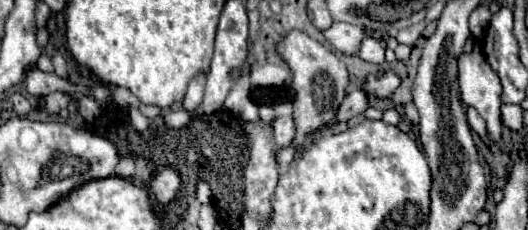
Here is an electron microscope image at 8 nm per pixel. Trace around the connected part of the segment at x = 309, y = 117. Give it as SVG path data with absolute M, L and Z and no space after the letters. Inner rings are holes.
M291 30L277 46L277 52L289 62L293 70L293 88L295 88L295 100L293 100L293 122L295 122L295 138L293 144L301 146L305 138L317 130L327 128L335 116L337 110L347 94L349 86L349 72L345 64L323 44L309 38L305 32Z

